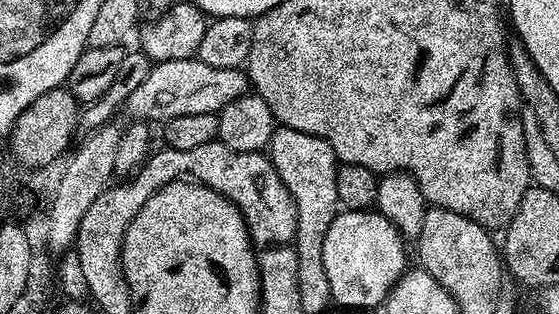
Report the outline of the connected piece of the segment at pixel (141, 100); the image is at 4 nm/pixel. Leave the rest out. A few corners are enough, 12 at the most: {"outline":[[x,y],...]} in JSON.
{"outline":[[198,57],[155,63],[130,118],[213,115],[248,94],[246,70]]}

